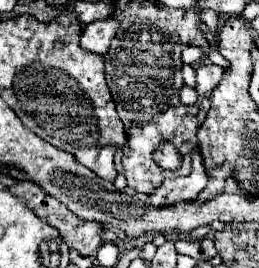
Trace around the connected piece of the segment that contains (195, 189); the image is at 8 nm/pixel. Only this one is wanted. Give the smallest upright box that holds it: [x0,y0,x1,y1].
[149,149,207,207]

